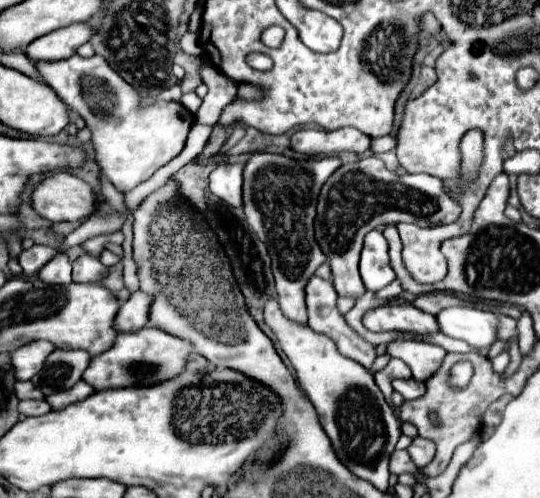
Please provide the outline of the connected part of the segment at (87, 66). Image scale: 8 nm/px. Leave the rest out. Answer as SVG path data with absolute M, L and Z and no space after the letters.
M74 54L70 60L48 64L36 62L36 66L48 86L54 88L70 110L84 118L92 132L96 162L118 192L130 192L182 152L188 130L194 122L192 114L180 102L158 100L150 106L142 106L138 90L114 72L102 56L94 54L92 58L82 58Z

